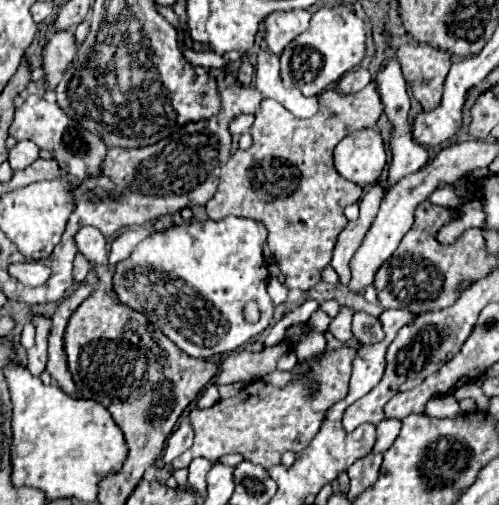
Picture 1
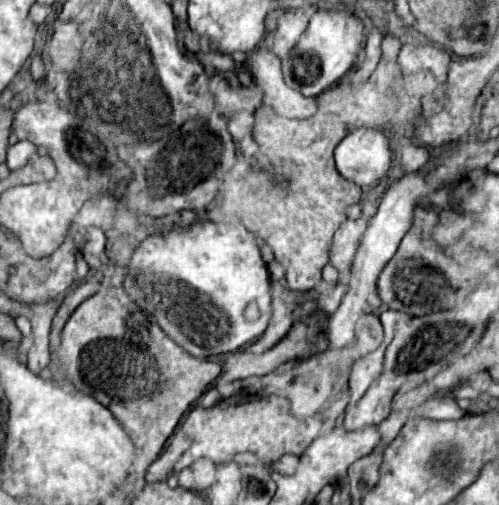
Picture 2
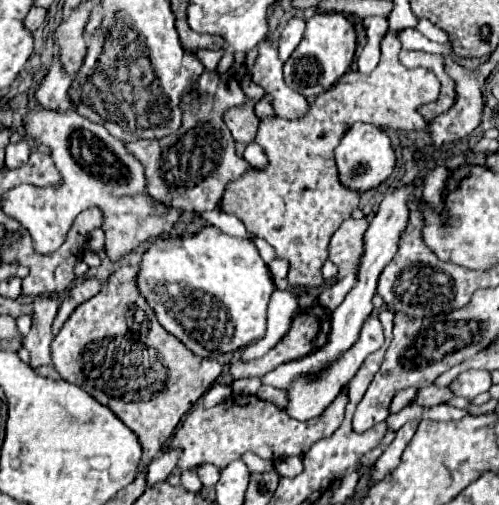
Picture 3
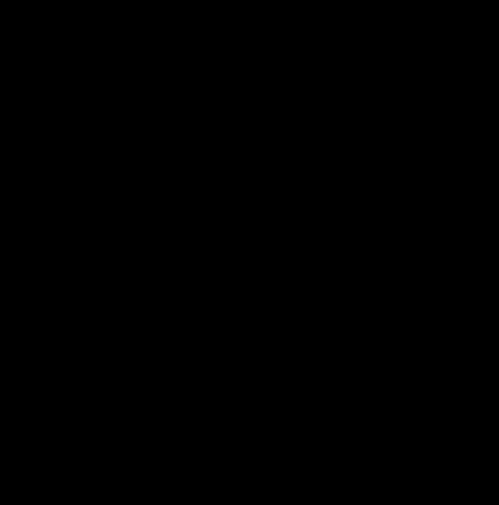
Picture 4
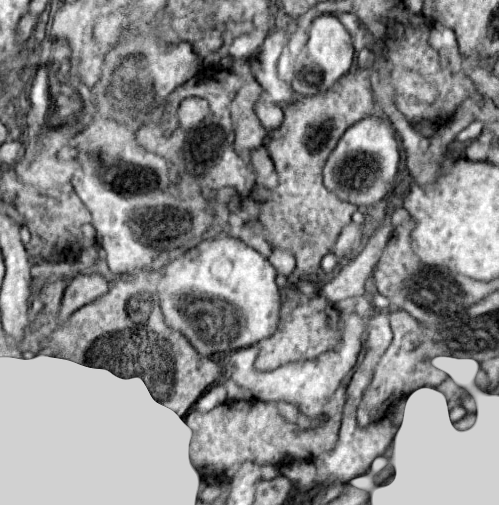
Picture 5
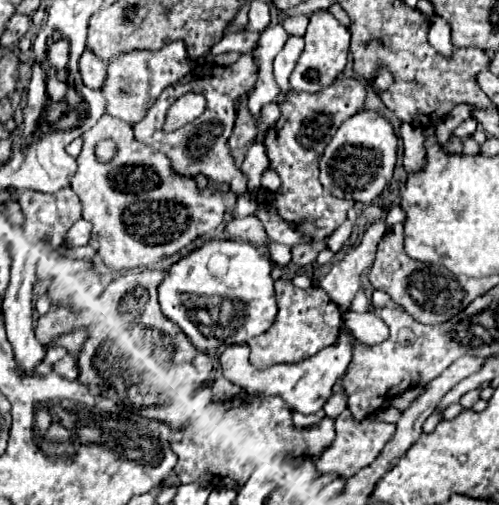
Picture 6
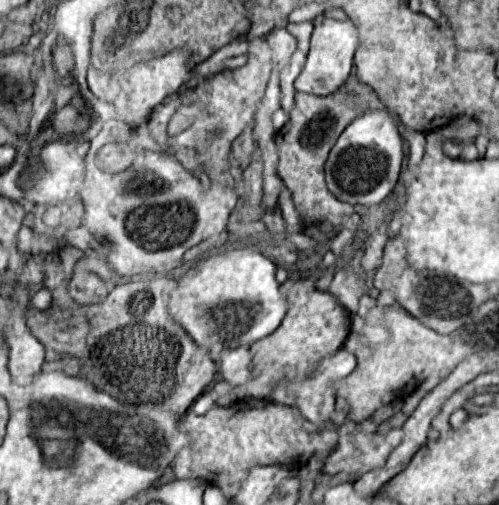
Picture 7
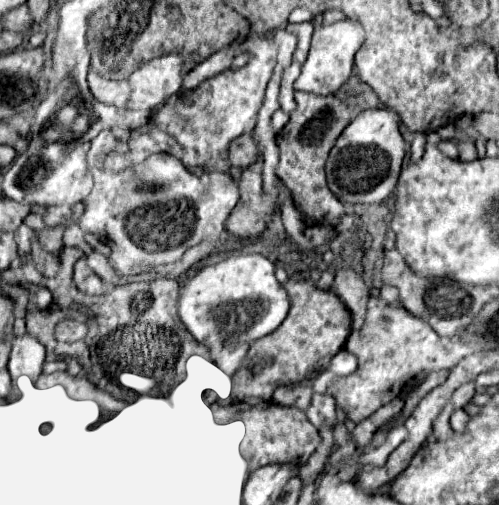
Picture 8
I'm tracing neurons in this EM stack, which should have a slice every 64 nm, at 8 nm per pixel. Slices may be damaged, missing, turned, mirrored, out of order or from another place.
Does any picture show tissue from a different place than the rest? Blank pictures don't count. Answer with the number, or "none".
none

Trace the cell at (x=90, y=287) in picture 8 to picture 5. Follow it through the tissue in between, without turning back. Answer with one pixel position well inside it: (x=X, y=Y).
(x=85, y=289)

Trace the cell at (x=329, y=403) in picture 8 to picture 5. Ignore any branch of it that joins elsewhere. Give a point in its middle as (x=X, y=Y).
(x=308, y=385)

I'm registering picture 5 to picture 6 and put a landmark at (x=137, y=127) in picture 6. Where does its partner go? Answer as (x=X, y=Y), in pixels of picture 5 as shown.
(x=141, y=131)

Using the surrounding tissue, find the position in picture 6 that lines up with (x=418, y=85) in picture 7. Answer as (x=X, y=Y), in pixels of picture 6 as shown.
(x=414, y=81)

